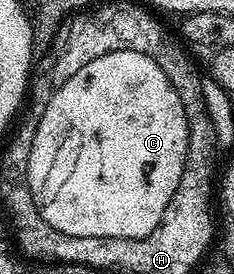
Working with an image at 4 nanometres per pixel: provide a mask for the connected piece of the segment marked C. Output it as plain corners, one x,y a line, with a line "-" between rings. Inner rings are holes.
111,51
111,55
99,55
99,59
87,63
87,67
82,67
76,75
71,75
67,83
54,88
51,103
47,103
47,111
43,111
43,119
39,119
39,127
35,127
35,140
31,143
31,159
27,163
25,181
35,199
35,207
39,207
39,215
43,215
43,219
51,227
55,227
55,231
76,237
139,239
151,235
151,231
159,227
167,207
171,204
171,195
175,195
175,191
181,186
183,171
187,163
188,146
187,115
183,111
181,97
175,91
171,79
163,75
163,67
159,67
155,59
139,51

